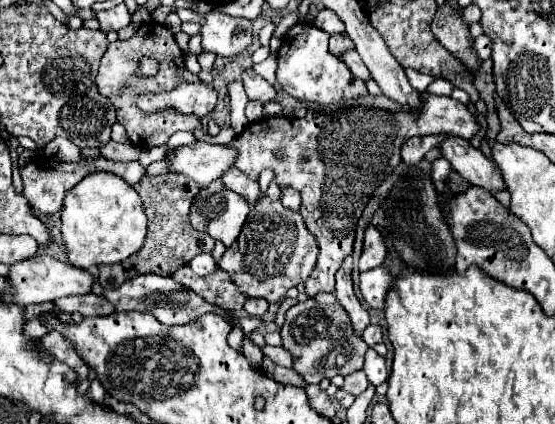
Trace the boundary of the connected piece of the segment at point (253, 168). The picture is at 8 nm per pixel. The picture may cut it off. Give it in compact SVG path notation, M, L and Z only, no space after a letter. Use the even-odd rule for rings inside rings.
M423 93L419 111L385 111L357 105L331 113L307 111L303 119L265 117L251 123L229 145L239 151L235 167L247 177L257 179L263 169L273 169L279 187L295 187L301 193L301 215L319 243L317 265L305 283L307 297L315 299L317 293L335 289L335 273L353 251L355 225L373 191L399 165L401 145L415 135L439 133L471 139L477 131L479 123L463 103ZM277 149L283 151L283 159L275 159Z

